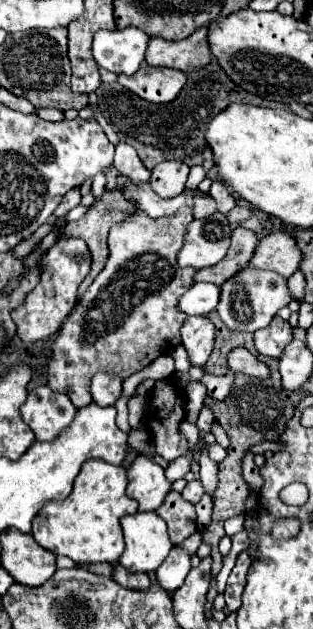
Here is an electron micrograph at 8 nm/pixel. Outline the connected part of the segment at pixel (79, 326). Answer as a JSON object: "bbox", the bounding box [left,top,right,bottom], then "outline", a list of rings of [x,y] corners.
{"bbox":[49,207,195,407],"outline":[[[183,207],[175,215],[161,219],[153,219],[147,217],[147,213],[135,211],[131,217],[127,217],[127,221],[123,221],[123,225],[115,225],[111,229],[107,265],[87,289],[83,301],[63,321],[61,335],[53,345],[53,357],[49,363],[49,387],[57,393],[69,395],[75,407],[87,407],[93,401],[89,393],[89,381],[95,373],[101,371],[127,379],[145,369],[159,355],[181,345],[181,325],[187,315],[177,307],[177,303],[181,295],[195,283],[195,269],[181,269],[177,265],[177,255],[183,247],[191,221],[191,207]]]}

